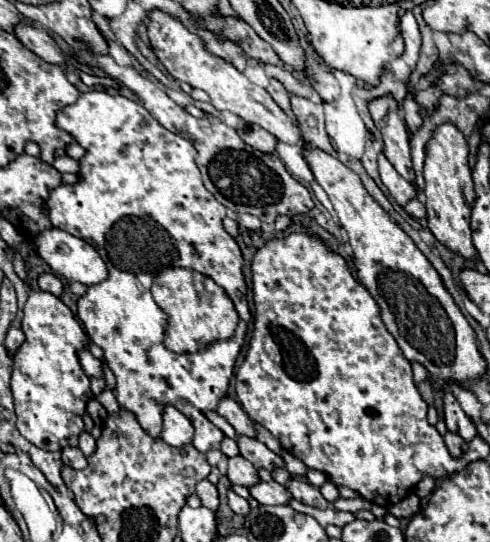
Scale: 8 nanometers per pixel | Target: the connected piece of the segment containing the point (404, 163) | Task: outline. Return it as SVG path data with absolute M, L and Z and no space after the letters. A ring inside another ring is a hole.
M382 97L370 101L370 115L374 119L374 125L382 133L384 139L384 155L388 161L396 167L396 171L414 185L416 193L422 191L414 183L414 169L410 161L410 145L408 145L408 129L400 117L400 111L392 97Z

